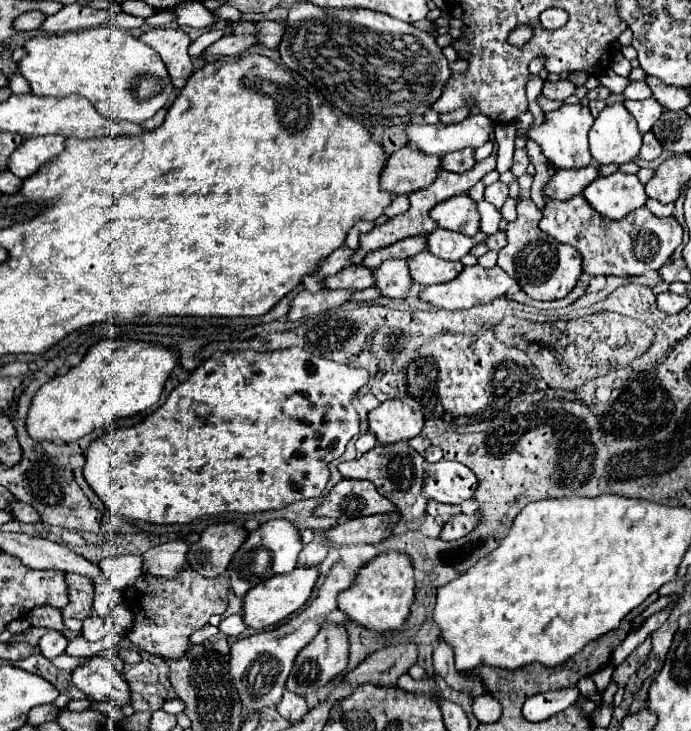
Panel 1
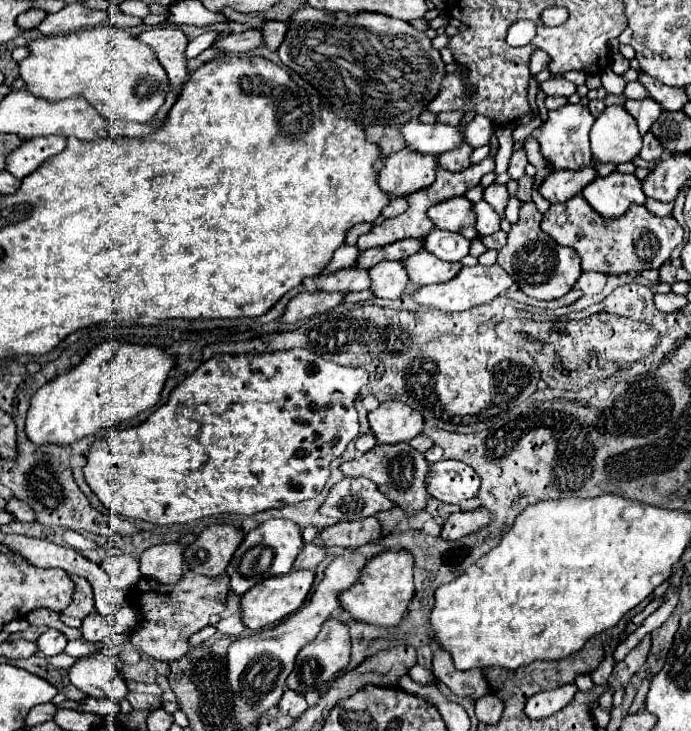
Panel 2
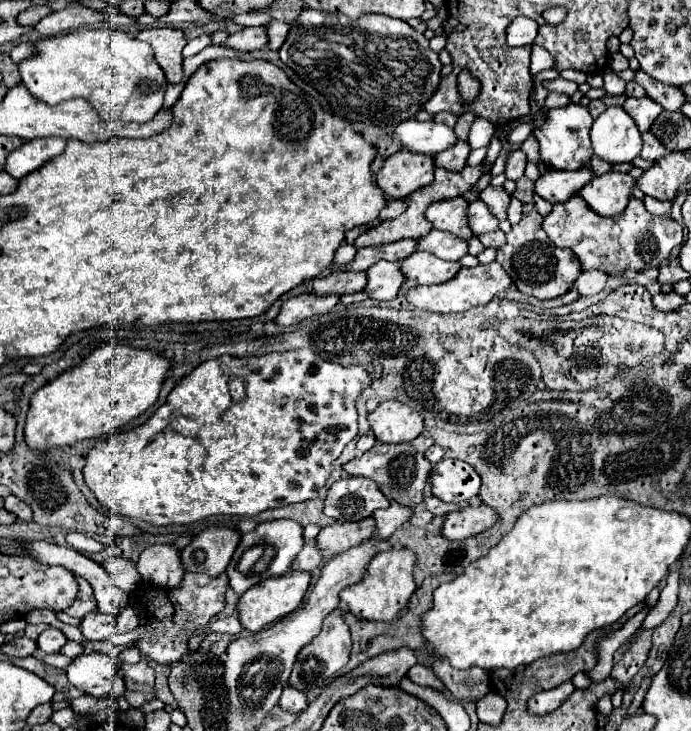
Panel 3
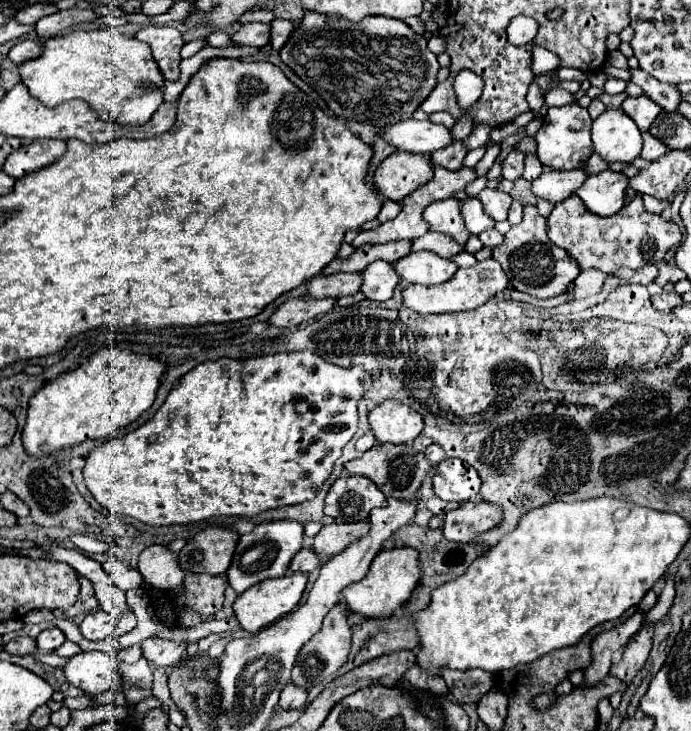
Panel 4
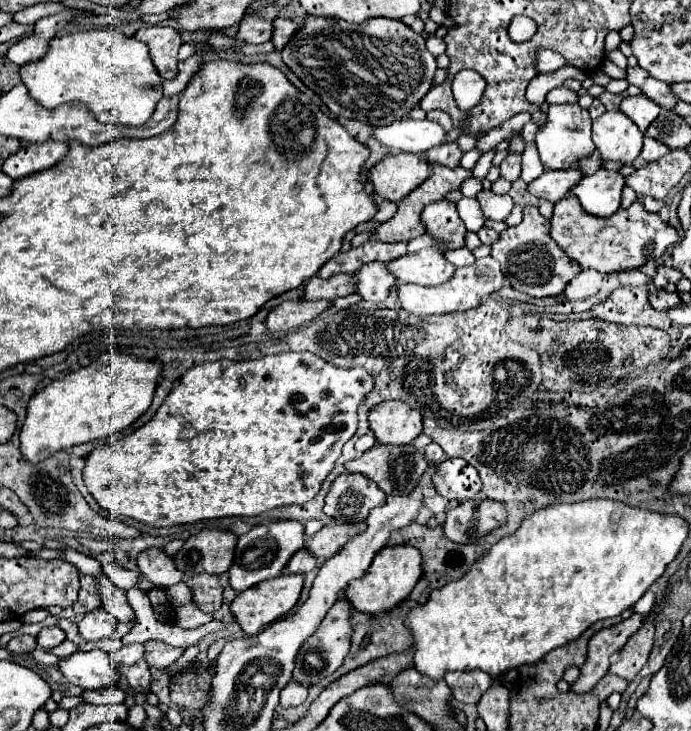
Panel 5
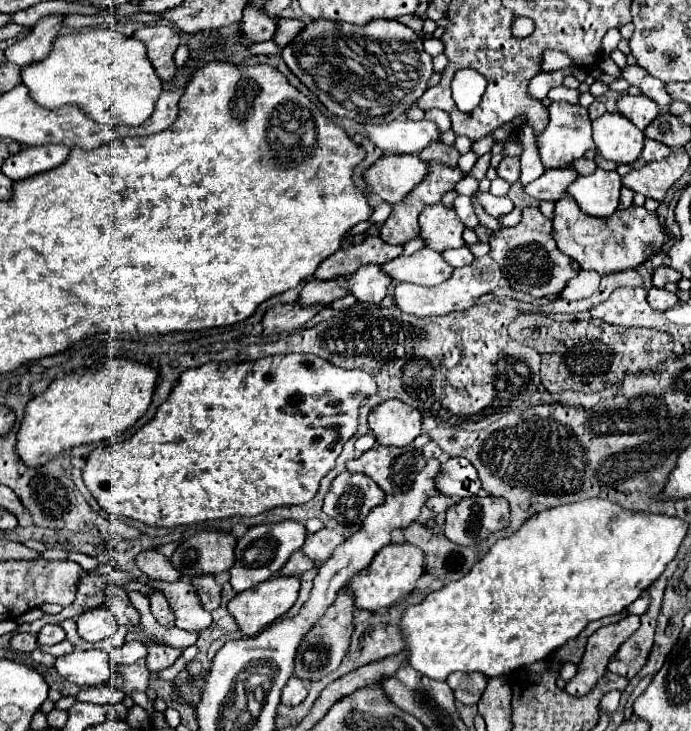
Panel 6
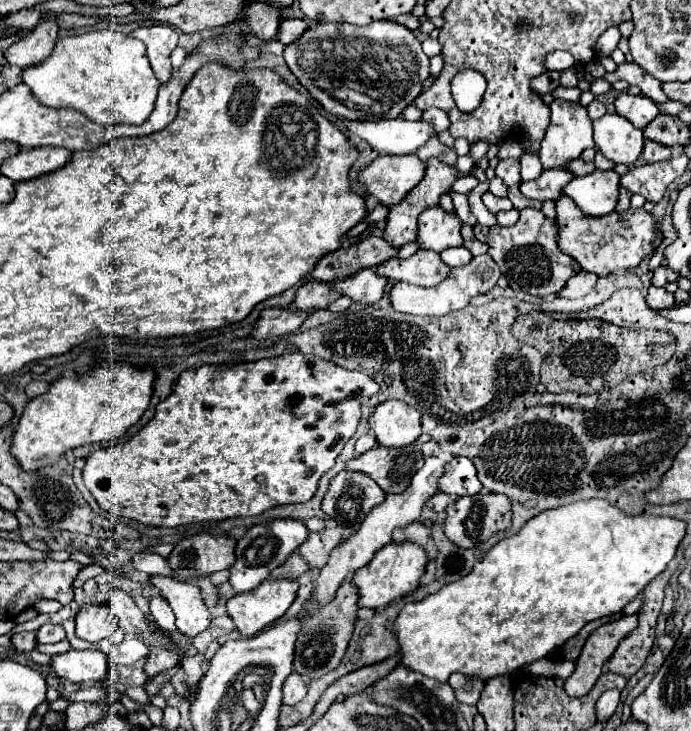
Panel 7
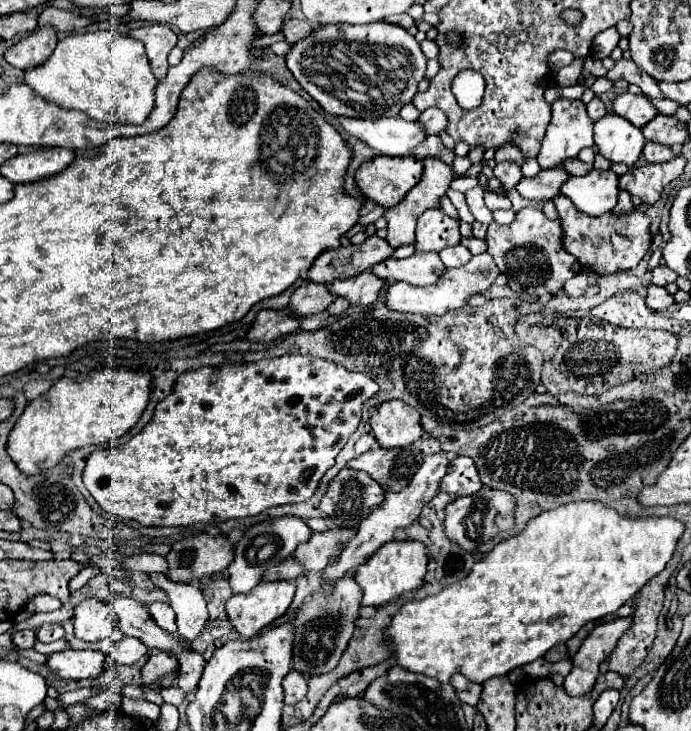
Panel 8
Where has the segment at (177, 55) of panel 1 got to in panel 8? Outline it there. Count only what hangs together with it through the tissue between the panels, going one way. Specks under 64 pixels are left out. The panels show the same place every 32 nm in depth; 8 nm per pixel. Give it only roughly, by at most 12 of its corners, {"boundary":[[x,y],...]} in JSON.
{"boundary":[[148,24],[128,34],[146,46],[152,74],[166,76],[174,30]]}

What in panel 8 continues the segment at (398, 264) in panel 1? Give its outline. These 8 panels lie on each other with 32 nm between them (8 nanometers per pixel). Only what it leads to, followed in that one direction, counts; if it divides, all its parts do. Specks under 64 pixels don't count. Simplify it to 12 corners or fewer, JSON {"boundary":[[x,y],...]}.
{"boundary":[[370,270],[336,280],[330,294],[350,304],[376,302],[382,280]]}

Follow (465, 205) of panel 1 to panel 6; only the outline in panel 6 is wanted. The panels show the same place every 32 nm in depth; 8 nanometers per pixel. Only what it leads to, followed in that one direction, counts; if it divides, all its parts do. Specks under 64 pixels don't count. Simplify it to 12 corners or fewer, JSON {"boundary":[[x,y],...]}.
{"boundary":[[440,202],[420,214],[420,238],[436,252],[464,246],[464,224]]}

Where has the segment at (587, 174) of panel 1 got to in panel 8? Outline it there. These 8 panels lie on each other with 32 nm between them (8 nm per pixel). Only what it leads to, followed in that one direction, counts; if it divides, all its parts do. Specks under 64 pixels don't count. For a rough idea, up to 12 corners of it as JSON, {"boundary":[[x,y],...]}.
{"boundary":[[562,168],[522,178],[516,190],[526,200],[552,200],[568,180]]}

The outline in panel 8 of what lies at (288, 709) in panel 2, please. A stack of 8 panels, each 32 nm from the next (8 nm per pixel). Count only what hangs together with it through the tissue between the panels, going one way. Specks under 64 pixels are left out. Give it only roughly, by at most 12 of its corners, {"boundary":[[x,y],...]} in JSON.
{"boundary":[[294,668],[284,676],[284,702],[296,704],[308,682]]}

